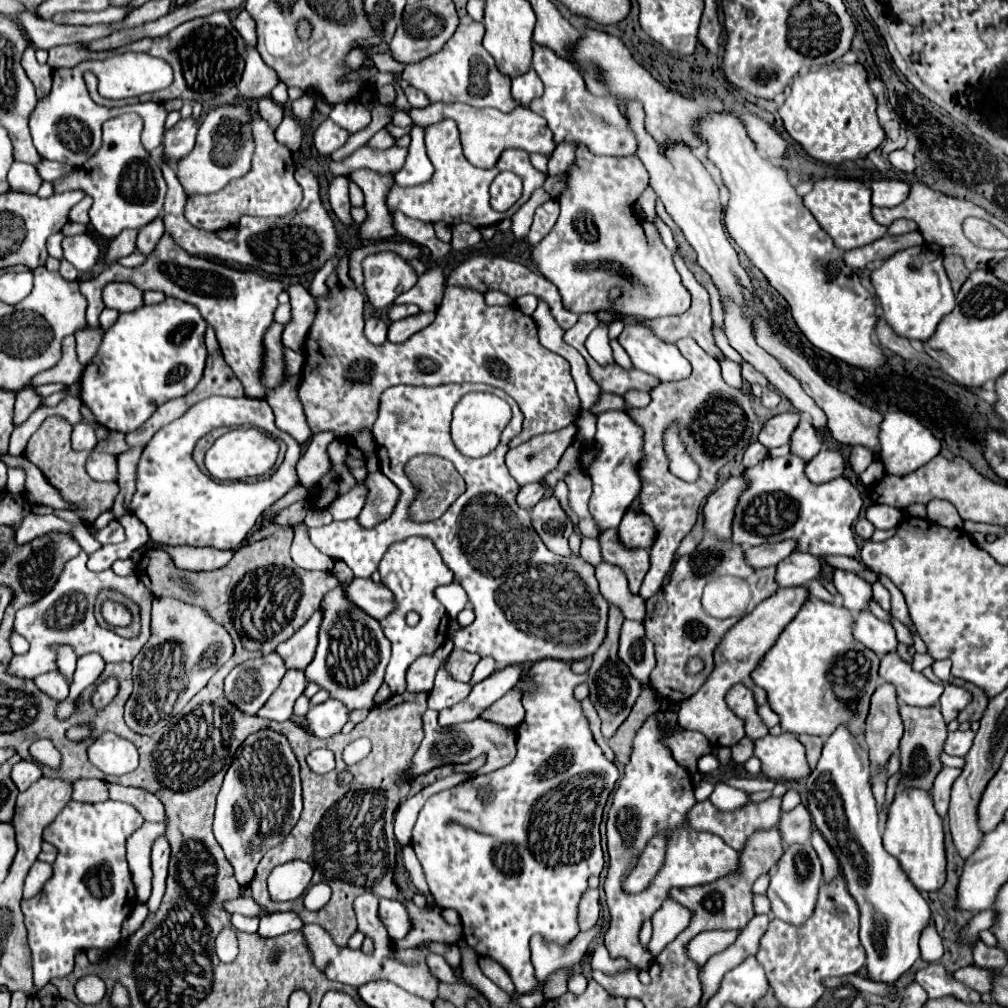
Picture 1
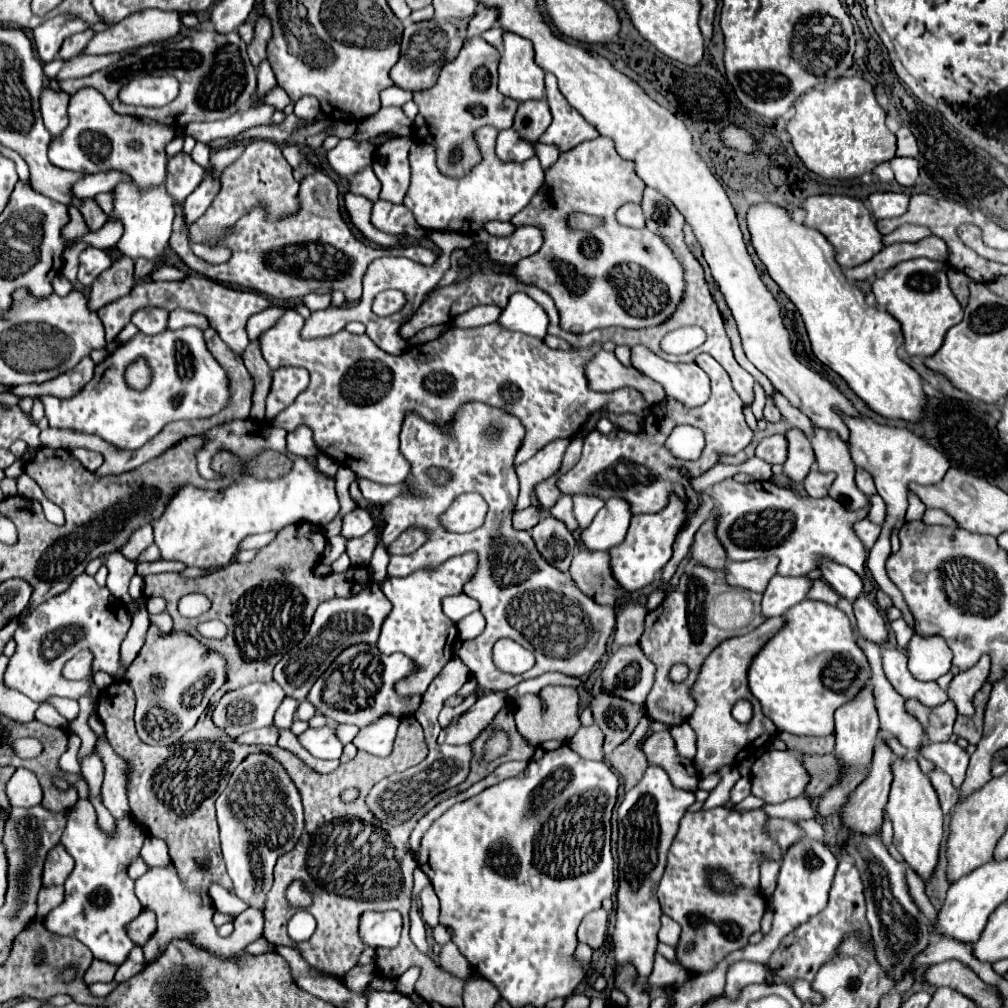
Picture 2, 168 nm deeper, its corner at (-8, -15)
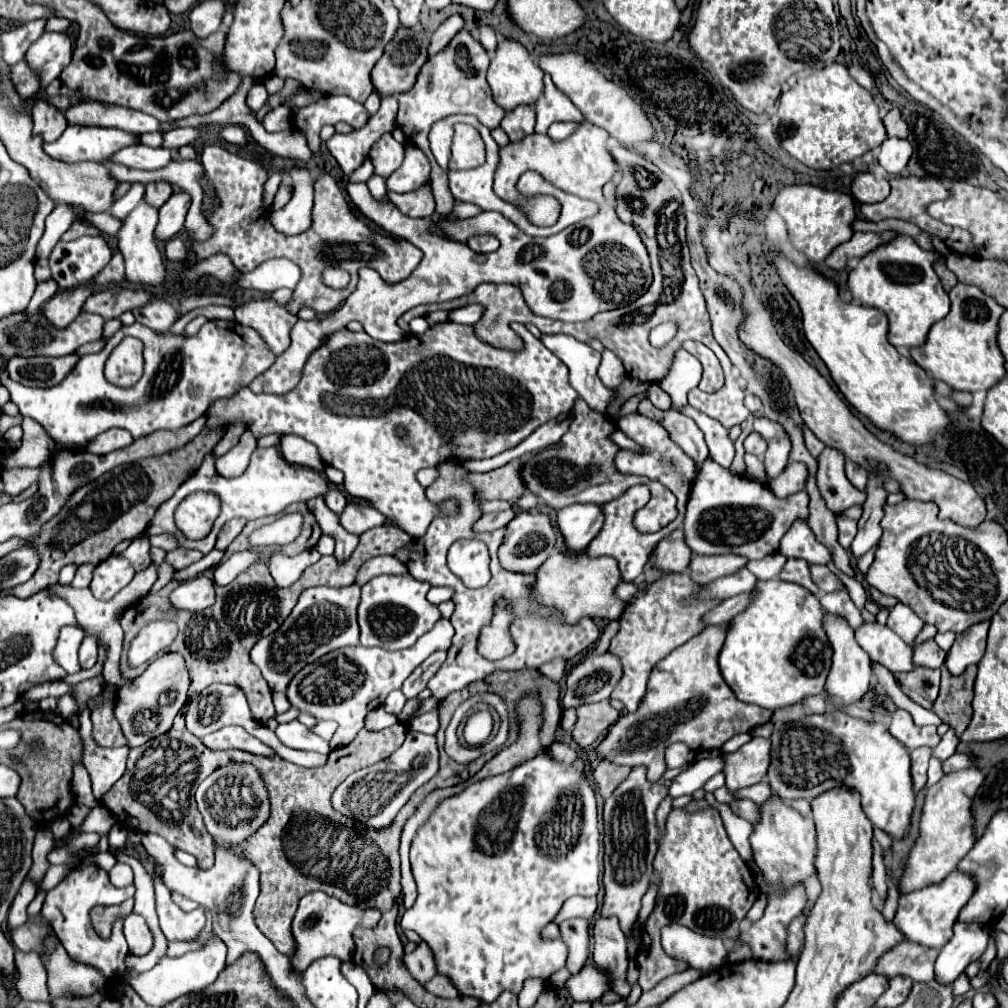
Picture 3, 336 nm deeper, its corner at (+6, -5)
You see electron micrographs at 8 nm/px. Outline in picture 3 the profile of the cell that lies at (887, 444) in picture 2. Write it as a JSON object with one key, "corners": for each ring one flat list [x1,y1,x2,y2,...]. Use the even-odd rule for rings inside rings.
{"corners":[[870,476,868,478,868,488,866,488,866,502,864,502,864,514,858,520,858,534,851,544,851,552,854,556,862,556,868,550,878,544,882,536,880,520,884,516,884,502,886,502,886,490,882,488,884,478,882,476]]}

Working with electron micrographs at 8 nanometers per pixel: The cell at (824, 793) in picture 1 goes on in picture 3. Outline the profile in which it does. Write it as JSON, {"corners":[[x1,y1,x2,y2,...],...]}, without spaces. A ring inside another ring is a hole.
{"corners":[[824,610,822,624,824,624,826,636,832,644,832,666,830,666,830,674,826,680,826,692,830,694,832,710,840,710,840,704,856,704,868,692,868,684,870,684,870,676,872,676,870,658,854,640,854,630,848,626,846,618,826,614,826,610]]}

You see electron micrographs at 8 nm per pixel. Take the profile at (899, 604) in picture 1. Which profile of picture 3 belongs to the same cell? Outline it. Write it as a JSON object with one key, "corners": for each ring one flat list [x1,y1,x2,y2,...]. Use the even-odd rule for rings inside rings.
{"corners":[[772,554,772,556,766,556,762,560,750,560,746,564,746,568,758,578,758,580,772,580,772,578,778,578,782,566,786,562,786,556,782,554]]}

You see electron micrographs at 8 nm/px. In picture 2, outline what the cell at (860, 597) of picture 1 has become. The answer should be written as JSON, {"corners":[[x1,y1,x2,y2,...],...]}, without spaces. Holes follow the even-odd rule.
{"corners":[[824,560,824,562,820,564,820,570,822,570,822,578,824,578,842,598,854,602,854,600,862,594,862,580,860,580,858,574,852,572,850,568]]}

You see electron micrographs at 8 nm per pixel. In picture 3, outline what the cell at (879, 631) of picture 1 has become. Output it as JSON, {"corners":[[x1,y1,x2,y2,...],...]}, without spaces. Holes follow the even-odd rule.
{"corners":[[810,564,810,574,812,574,814,584,822,592,832,592,832,590,840,588,840,582,838,582,836,574,828,566,814,566,814,564]]}

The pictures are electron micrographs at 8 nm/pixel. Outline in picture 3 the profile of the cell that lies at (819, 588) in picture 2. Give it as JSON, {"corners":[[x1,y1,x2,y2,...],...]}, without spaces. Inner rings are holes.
{"corners":[[788,558,782,572,780,572,780,580,786,580,786,582,794,582,794,584,800,584,804,586,806,590,810,590,816,598,822,596,822,592,814,586,812,578,810,578,810,570,808,570,808,564,802,562,802,560,796,560,796,558]]}

